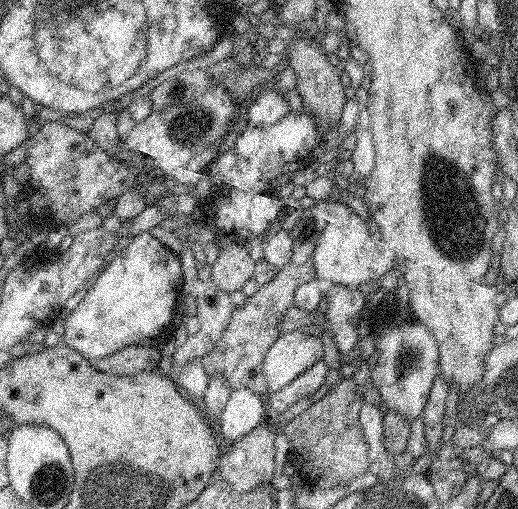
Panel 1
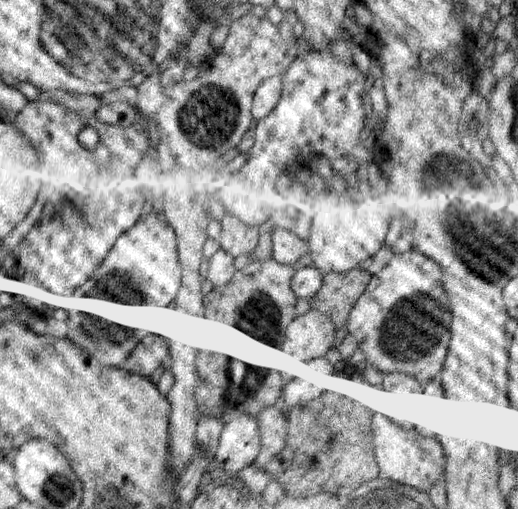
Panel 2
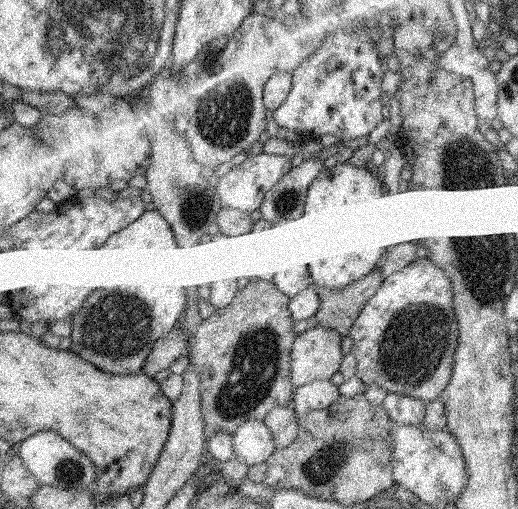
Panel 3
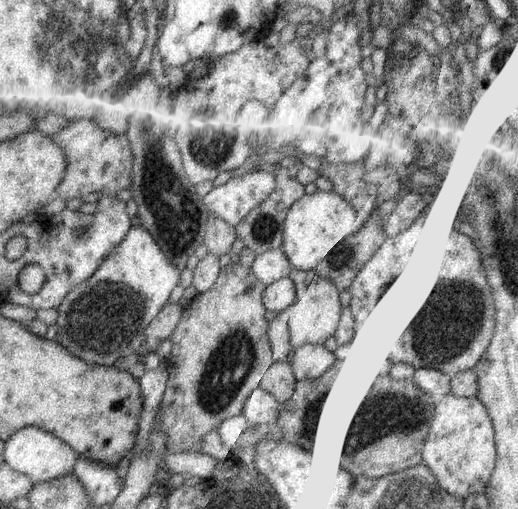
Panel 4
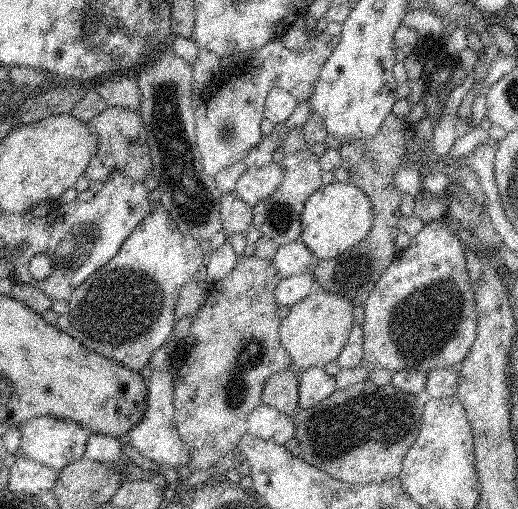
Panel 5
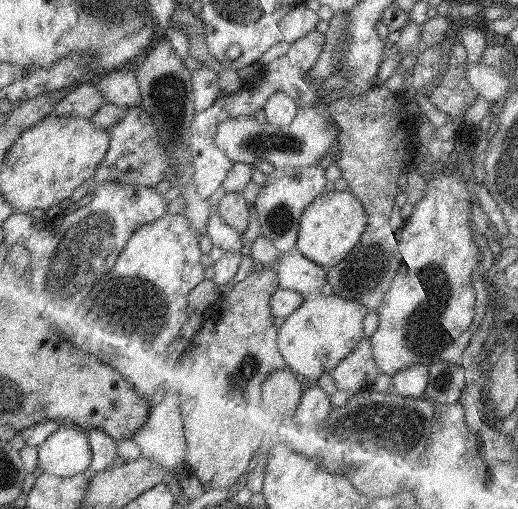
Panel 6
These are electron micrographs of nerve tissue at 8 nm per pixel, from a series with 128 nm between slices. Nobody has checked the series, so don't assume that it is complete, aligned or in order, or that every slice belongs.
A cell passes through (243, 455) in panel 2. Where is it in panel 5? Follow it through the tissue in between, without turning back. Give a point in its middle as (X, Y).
(263, 422)

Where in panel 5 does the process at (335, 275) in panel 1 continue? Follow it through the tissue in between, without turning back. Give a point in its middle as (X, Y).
(338, 215)

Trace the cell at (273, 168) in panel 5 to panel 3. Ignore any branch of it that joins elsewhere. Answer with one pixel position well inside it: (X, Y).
(244, 186)

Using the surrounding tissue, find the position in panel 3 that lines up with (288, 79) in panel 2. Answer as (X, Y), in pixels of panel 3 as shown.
(297, 75)

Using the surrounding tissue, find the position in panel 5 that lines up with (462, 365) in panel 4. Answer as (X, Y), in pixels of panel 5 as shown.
(434, 372)

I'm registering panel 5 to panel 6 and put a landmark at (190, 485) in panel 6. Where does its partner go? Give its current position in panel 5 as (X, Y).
(178, 470)

